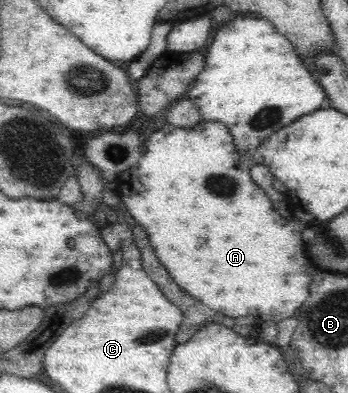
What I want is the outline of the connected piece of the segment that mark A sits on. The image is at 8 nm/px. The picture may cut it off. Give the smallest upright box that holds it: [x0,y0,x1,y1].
[114,120,317,322]

